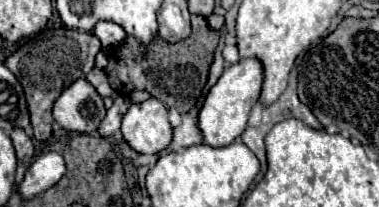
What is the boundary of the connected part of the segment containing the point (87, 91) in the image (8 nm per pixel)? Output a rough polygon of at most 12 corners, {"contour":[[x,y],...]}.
{"contour":[[83,77],[53,105],[55,121],[77,133],[97,131],[107,109]]}

